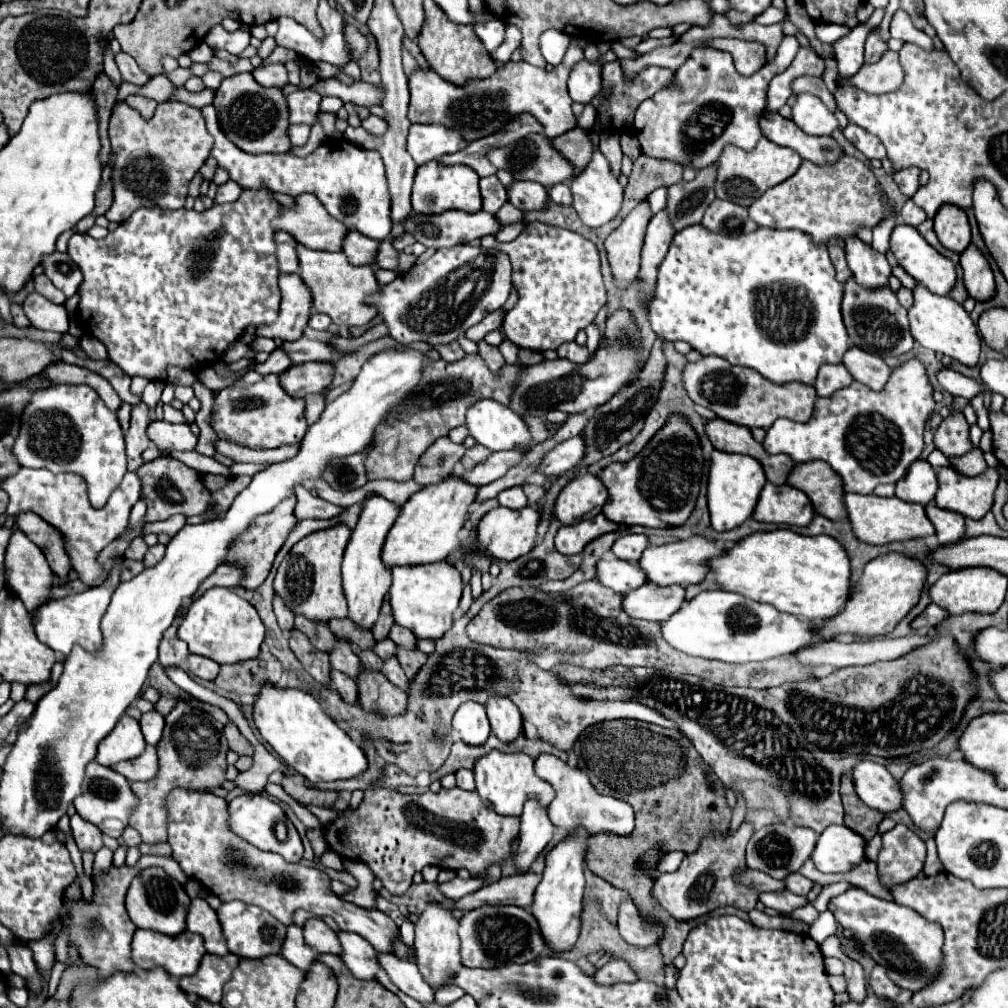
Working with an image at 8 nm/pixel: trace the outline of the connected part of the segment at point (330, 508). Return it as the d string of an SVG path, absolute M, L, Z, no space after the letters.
M296 486L296 496L298 496L298 504L296 504L296 518L298 520L330 520L336 518L344 512L342 506L334 506L318 496L312 496L308 490L304 490L302 486Z

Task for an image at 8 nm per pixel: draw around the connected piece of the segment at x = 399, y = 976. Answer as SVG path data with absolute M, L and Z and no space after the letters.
M376 954L376 960L384 968L388 978L398 986L398 990L402 990L404 994L412 996L422 1004L434 1000L432 988L424 984L424 978L420 976L414 962L406 962L394 954Z

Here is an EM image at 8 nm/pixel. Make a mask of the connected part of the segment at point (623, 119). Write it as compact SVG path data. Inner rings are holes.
M616 60L616 62L610 62L610 64L604 66L604 70L602 70L602 88L600 88L598 96L596 96L596 100L592 100L590 104L598 112L604 110L604 114L610 120L610 128L618 128L620 130L620 128L628 126L634 120L634 112L636 112L636 108L638 108L640 102L644 102L646 98L654 96L656 92L660 92L660 90L664 90L664 88L668 88L672 84L676 84L676 76L668 68L646 66L638 74L634 74L632 78L626 78L620 62Z

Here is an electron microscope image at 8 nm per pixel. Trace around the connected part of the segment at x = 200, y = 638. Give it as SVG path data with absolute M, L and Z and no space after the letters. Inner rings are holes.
M210 588L204 592L204 596L192 602L178 628L178 636L188 644L192 654L206 656L218 664L236 664L256 658L264 632L266 630L256 608L228 588Z

